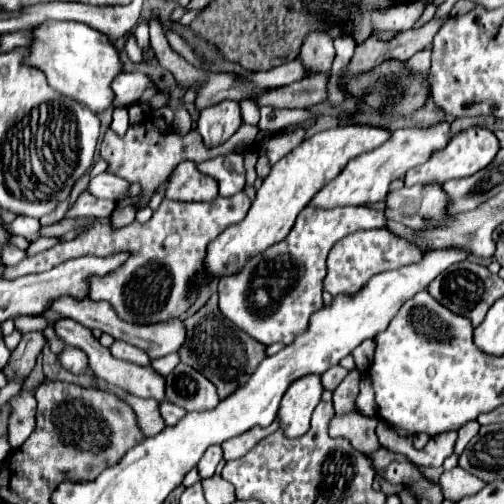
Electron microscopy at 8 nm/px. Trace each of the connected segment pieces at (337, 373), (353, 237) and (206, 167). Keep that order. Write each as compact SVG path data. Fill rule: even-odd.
M338 364L336 368L330 368L328 372L322 374L322 384L324 384L324 388L326 388L326 390L334 390L334 388L344 380L344 376L348 376L348 372L350 372L350 370L342 368L340 364Z
M372 228L372 230L354 232L346 236L344 240L340 240L328 254L328 262L326 262L328 274L324 278L324 290L330 292L332 298L354 296L356 292L360 292L360 288L364 288L364 284L368 284L372 276L384 270L394 270L400 266L414 264L416 260L422 260L422 256L424 252L420 248L416 248L412 242L394 234L388 228Z
M240 152L200 162L198 170L218 180L220 196L234 196L236 192L244 190L246 166L244 166L244 156Z

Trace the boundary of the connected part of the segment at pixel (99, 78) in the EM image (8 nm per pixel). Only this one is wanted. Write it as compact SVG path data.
M44 22L34 30L34 42L32 52L26 58L30 66L40 68L48 84L62 96L68 96L94 114L104 112L114 106L114 92L112 92L112 80L122 74L124 62L120 60L118 48L108 40L108 36L100 36L94 28L88 28L88 24L76 24L76 22Z

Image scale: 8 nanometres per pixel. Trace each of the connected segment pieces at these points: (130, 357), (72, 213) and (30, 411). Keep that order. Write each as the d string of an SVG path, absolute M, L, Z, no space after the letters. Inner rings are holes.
M114 340L114 344L110 346L110 352L118 360L126 360L126 362L132 362L132 364L138 364L138 366L148 366L150 364L148 354L144 354L140 348L136 348L136 346L132 346L124 340Z
M82 192L80 198L76 200L76 204L68 210L66 218L76 218L76 216L104 218L104 216L110 216L112 214L114 206L116 206L114 200L100 200L100 198L92 196L90 192Z
M34 390L22 392L20 396L12 398L10 406L12 406L12 420L8 426L8 441L12 448L18 448L34 430L34 414L36 414Z

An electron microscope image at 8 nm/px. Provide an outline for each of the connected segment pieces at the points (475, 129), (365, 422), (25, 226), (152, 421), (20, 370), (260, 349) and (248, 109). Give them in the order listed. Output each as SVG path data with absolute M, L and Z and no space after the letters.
M472 126L468 130L462 130L458 134L454 134L450 138L450 142L446 144L446 148L442 150L436 150L428 162L424 162L422 166L418 168L412 168L408 170L408 174L404 176L404 182L406 186L414 186L414 184L426 184L426 182L446 182L446 180L452 180L452 178L466 178L466 176L472 176L476 174L478 170L486 168L496 152L500 150L500 142L496 138L496 134L488 128L480 128L480 126Z
M362 414L334 416L330 422L330 436L348 438L352 446L364 454L372 454L380 448L380 440L376 436L376 420Z
M18 216L10 226L1 220L2 226L8 228L14 234L24 236L28 242L36 242L40 238L40 222L36 218L28 218L28 216Z
M97 377L94 388L112 393L119 399L130 404L130 406L134 408L136 416L138 416L138 422L140 422L140 428L144 430L144 436L158 434L158 432L164 428L164 420L162 420L162 416L160 416L160 412L158 412L158 402L156 402L156 400L136 398L136 396L128 394L121 388L108 384L105 380Z
M28 332L22 336L18 348L12 352L8 364L2 368L8 382L12 380L26 380L36 364L36 356L44 348L44 334L42 332Z
M212 294L210 300L196 314L188 316L184 324L188 336L184 346L180 348L180 358L184 364L192 364L196 370L202 370L202 374L216 386L220 400L236 392L236 388L240 386L238 378L248 378L266 358L266 344L252 340L252 336L236 328L236 324L232 324L220 314L216 294Z
M244 100L244 104L240 104L242 106L242 120L246 122L246 124L258 124L258 120L260 120L260 110L258 110L258 106L252 102L252 100Z

